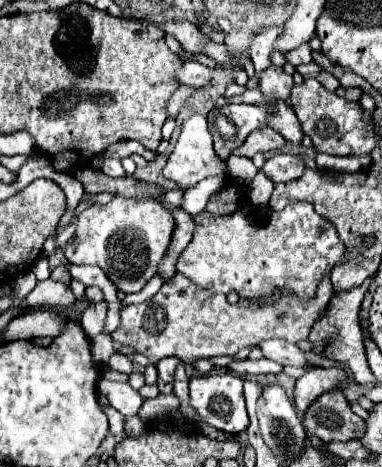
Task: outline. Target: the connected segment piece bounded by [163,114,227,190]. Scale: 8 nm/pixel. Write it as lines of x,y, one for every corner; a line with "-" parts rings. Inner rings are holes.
193,114
183,122
183,130
179,134
179,140
175,144
175,150
171,152
165,168
163,168
163,176
177,182
183,190
195,186
199,180
203,180
207,174
225,174
227,166
221,164
221,160
217,158
215,150
213,150
213,142
211,142
211,134
207,128
207,118
201,114

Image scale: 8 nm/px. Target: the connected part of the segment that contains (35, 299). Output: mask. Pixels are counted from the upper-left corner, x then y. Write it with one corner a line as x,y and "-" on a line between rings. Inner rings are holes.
45,280
37,282
37,286
21,300
21,306
25,308
69,308
75,302
75,296
69,286
55,282
55,280

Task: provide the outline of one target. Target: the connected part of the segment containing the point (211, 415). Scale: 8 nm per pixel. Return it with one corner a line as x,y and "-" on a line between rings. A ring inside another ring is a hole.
232,373
195,376
189,382
189,402
197,410
197,414
211,424
213,428
227,432
227,434
239,434
249,426
245,400
243,400
243,378

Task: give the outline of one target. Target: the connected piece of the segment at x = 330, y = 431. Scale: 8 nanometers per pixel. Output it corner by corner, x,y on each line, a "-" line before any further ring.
329,390
309,406
303,418
303,428
309,436
317,436
323,442
347,442
363,428
363,420
351,412
341,390

